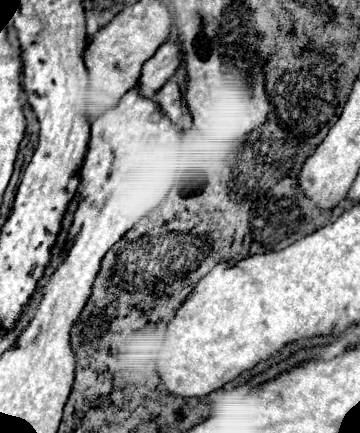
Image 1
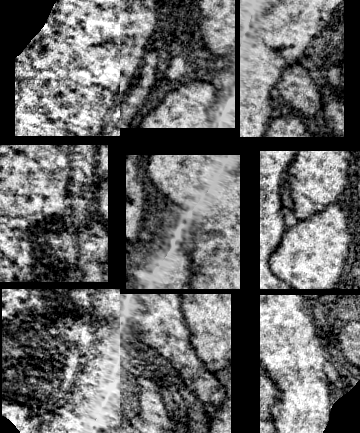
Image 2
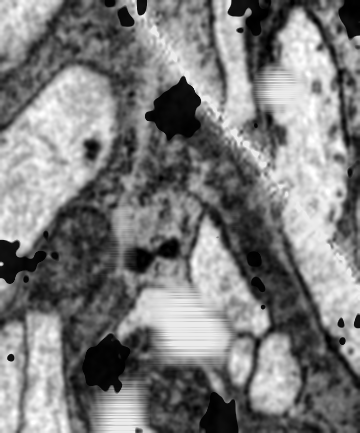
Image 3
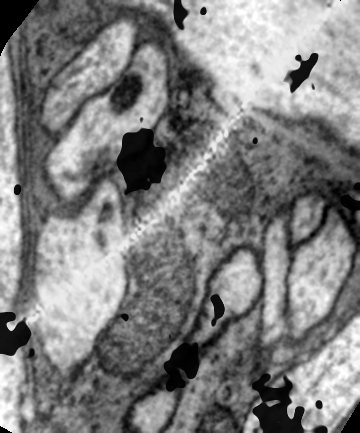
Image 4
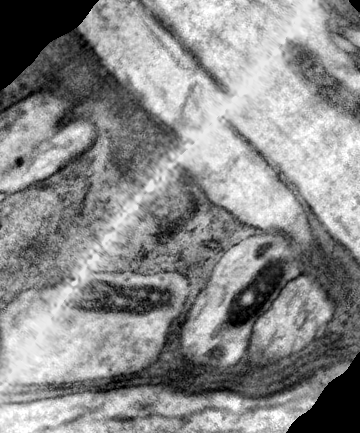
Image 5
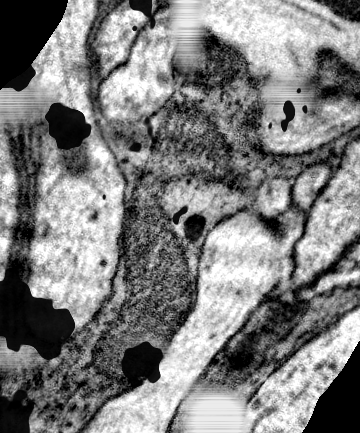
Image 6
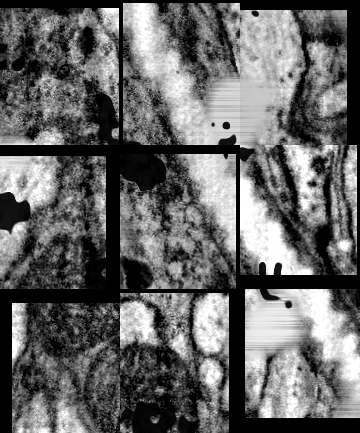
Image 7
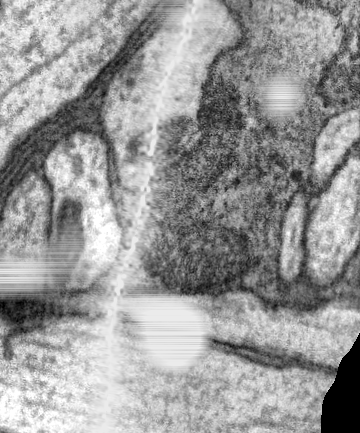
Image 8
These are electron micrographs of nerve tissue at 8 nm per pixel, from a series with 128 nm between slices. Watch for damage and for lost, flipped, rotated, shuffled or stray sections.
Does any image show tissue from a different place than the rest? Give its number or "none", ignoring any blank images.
2

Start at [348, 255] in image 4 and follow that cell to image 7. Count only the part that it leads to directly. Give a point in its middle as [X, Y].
[290, 394]

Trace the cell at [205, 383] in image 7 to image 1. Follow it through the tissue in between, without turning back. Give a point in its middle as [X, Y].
[171, 97]

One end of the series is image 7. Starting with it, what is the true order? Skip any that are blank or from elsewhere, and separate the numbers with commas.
7, 3, 1, 6, 4, 8, 5

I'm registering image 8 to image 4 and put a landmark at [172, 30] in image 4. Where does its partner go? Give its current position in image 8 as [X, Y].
[55, 353]

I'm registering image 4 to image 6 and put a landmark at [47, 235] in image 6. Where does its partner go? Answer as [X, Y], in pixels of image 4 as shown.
[41, 239]

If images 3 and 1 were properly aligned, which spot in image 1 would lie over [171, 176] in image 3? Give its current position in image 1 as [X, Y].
[168, 246]

